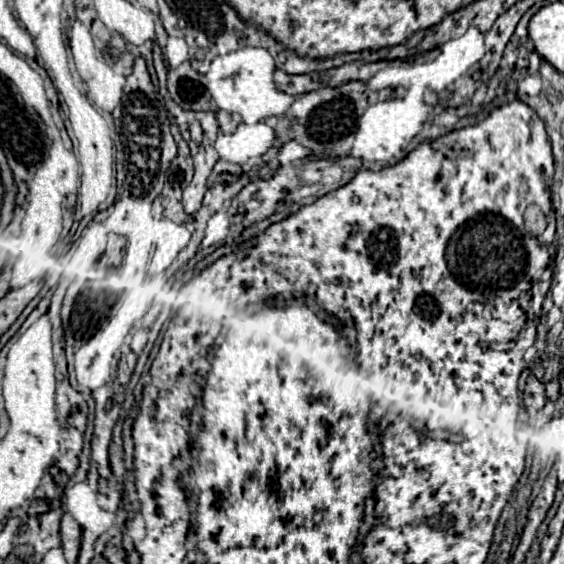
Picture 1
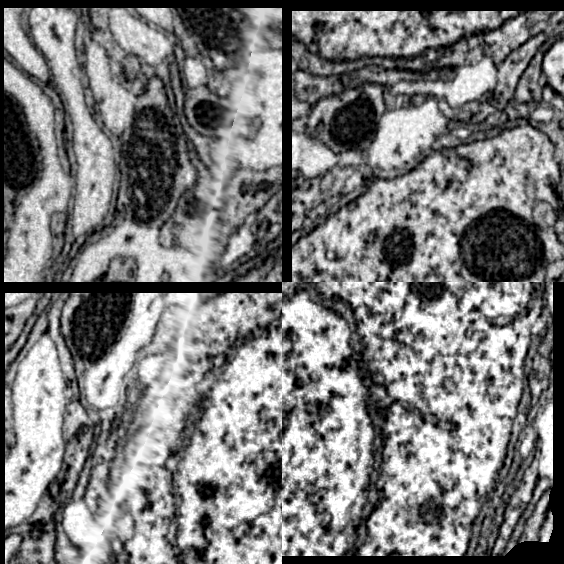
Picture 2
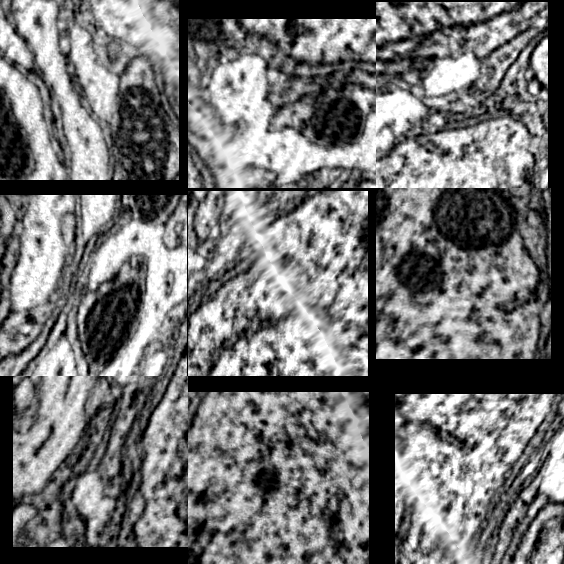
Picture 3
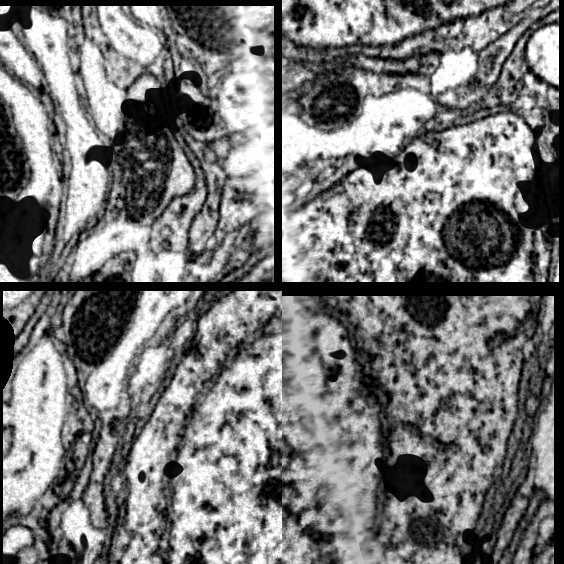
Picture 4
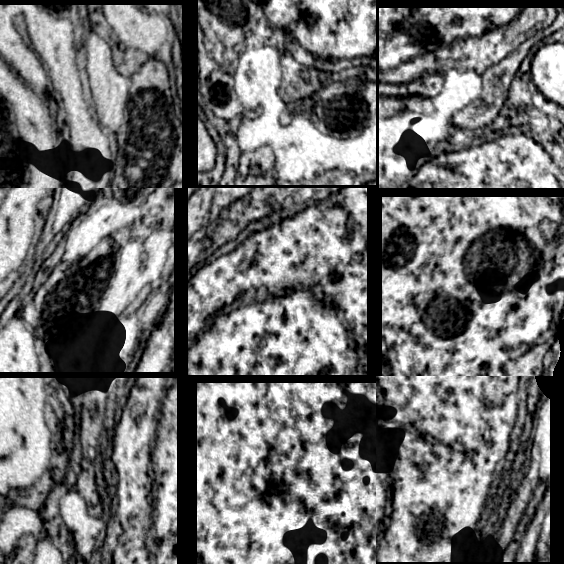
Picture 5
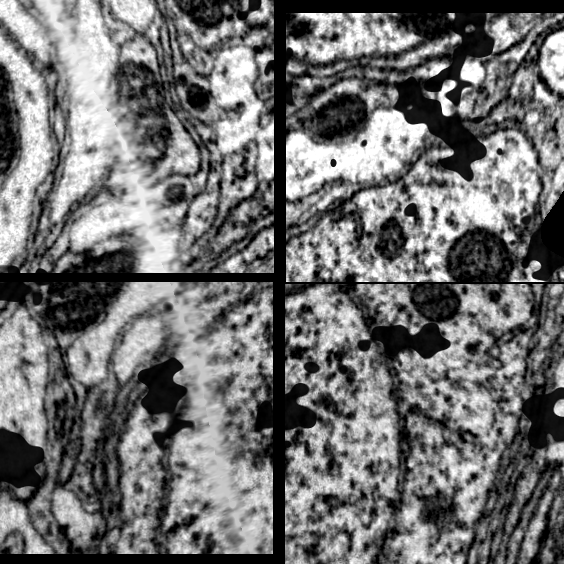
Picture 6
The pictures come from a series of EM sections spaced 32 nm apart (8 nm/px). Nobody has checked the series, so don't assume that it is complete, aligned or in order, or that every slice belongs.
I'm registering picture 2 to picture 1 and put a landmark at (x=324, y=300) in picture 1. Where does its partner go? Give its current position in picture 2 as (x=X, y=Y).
(x=321, y=292)

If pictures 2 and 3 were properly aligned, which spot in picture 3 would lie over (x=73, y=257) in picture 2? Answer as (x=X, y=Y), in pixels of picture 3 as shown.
(x=86, y=261)

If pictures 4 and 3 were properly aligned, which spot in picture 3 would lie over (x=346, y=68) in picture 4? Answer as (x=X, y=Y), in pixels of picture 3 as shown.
(x=345, y=84)

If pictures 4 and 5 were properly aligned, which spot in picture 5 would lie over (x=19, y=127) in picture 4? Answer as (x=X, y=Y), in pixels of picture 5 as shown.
(x=23, y=127)

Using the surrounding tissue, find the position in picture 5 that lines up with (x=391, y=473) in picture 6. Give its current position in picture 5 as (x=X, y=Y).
(x=381, y=491)

